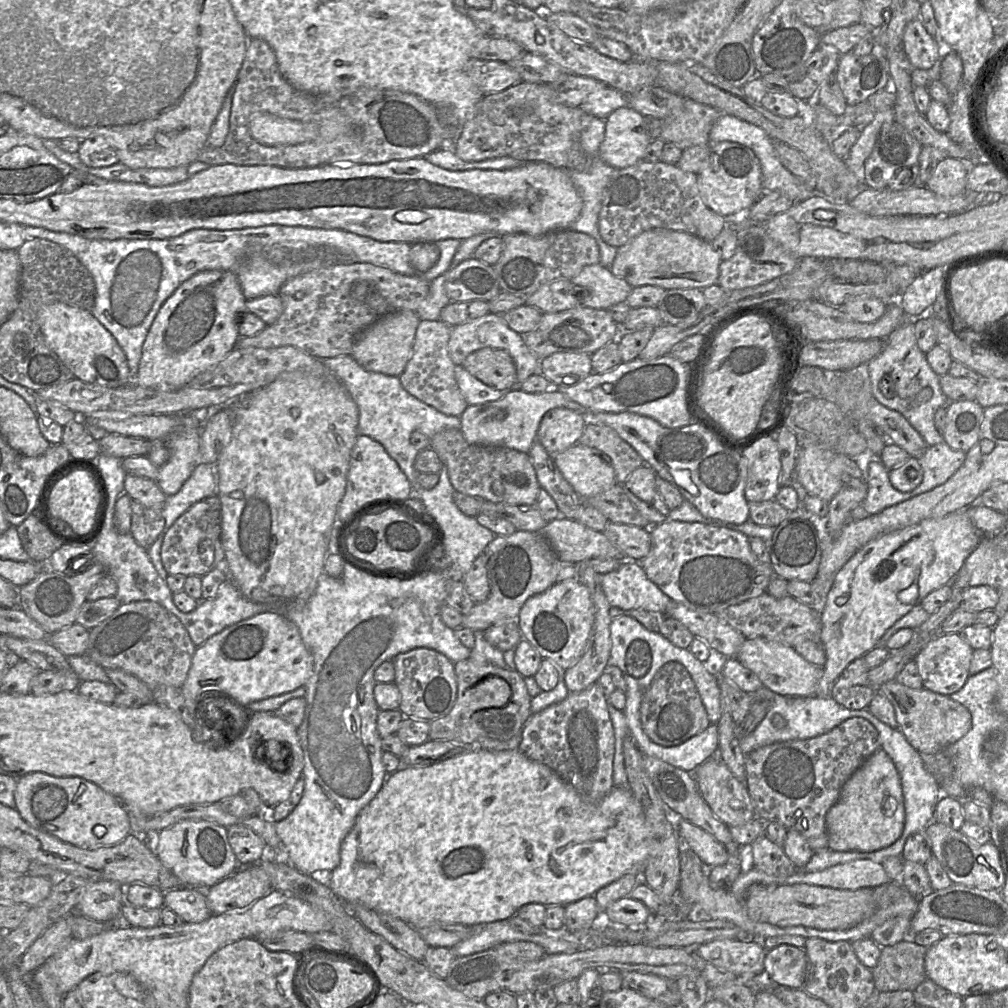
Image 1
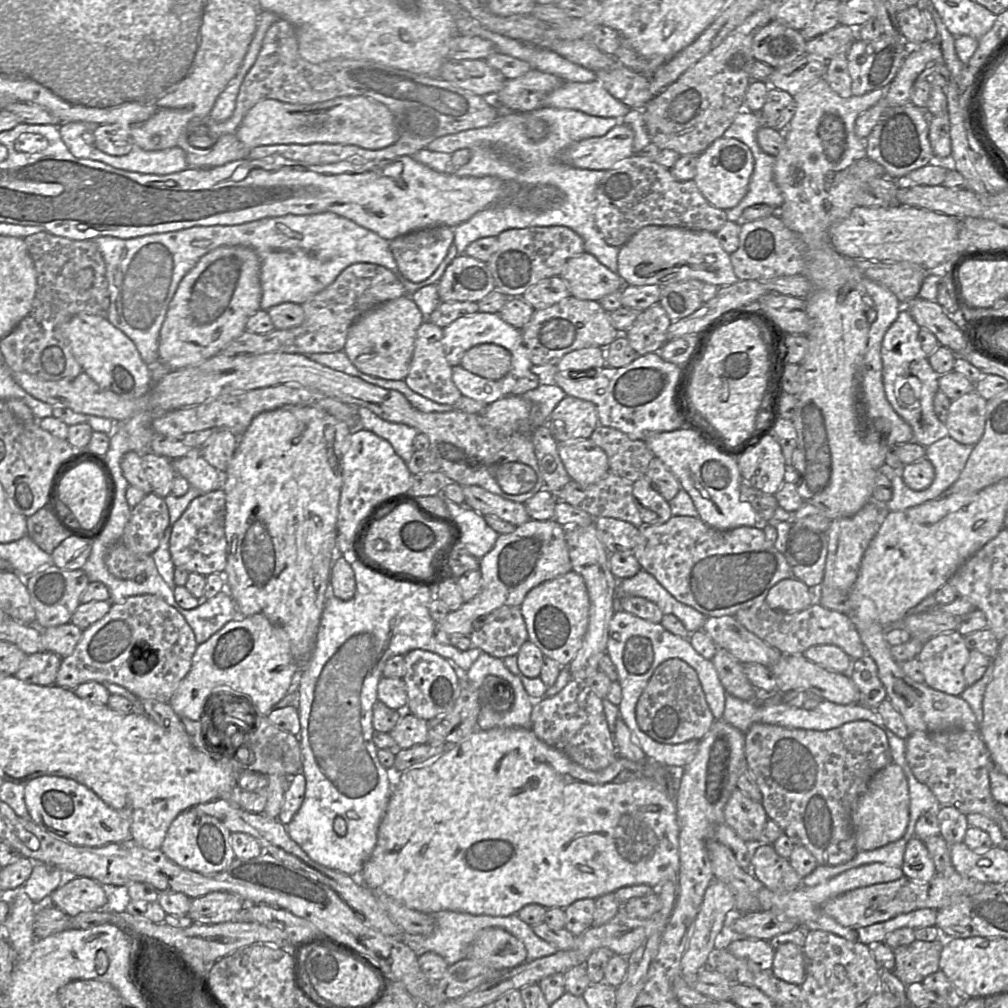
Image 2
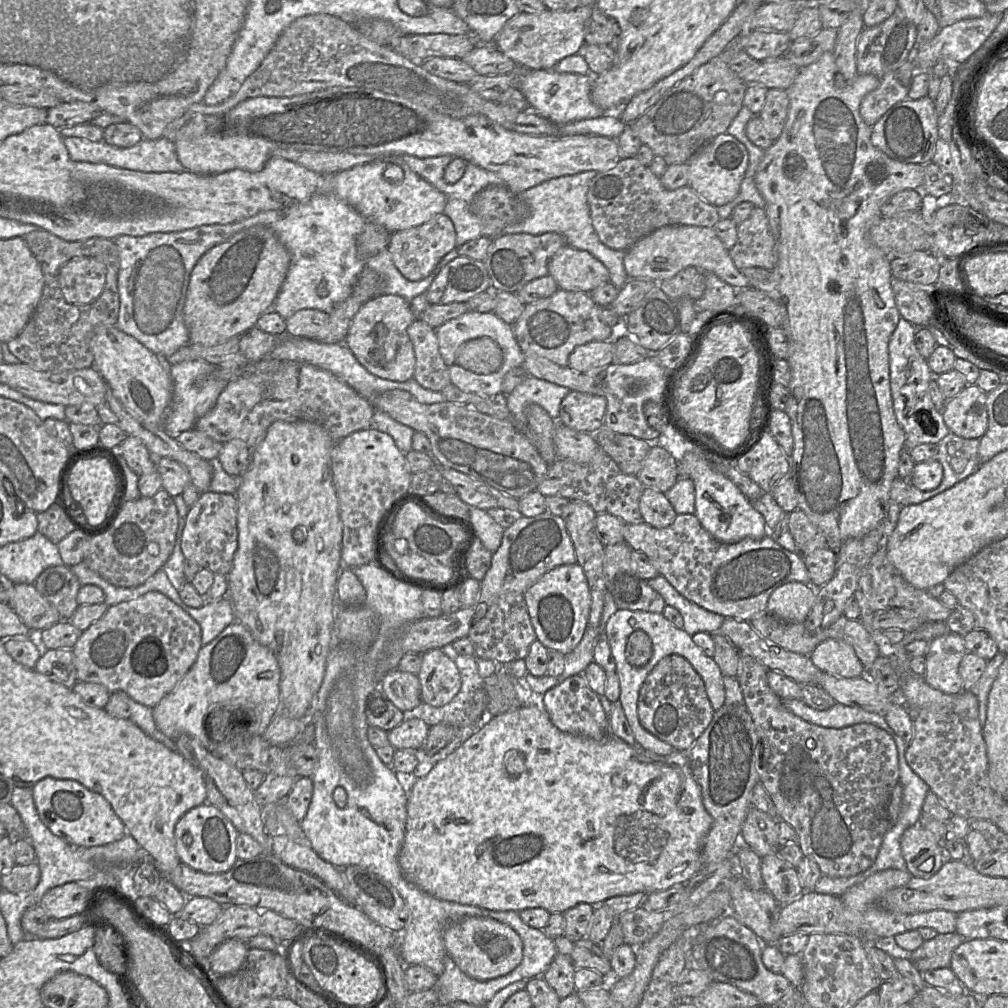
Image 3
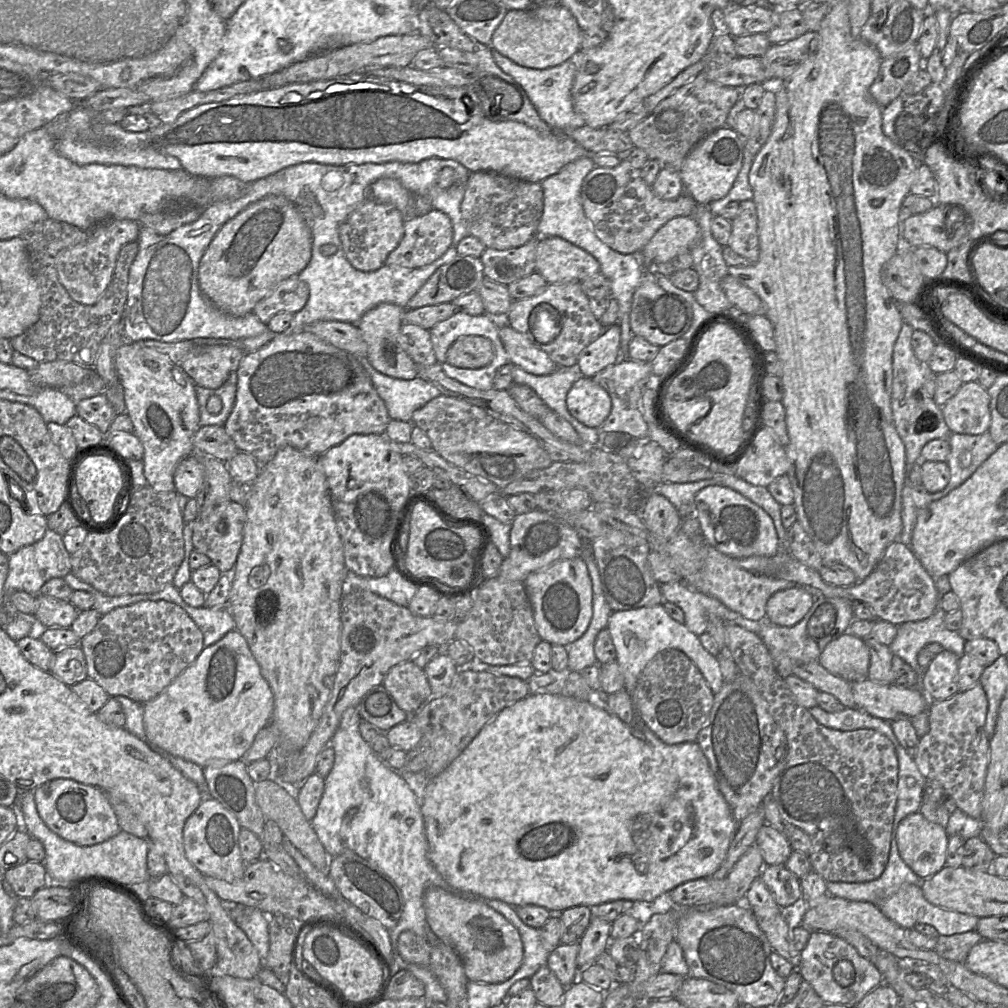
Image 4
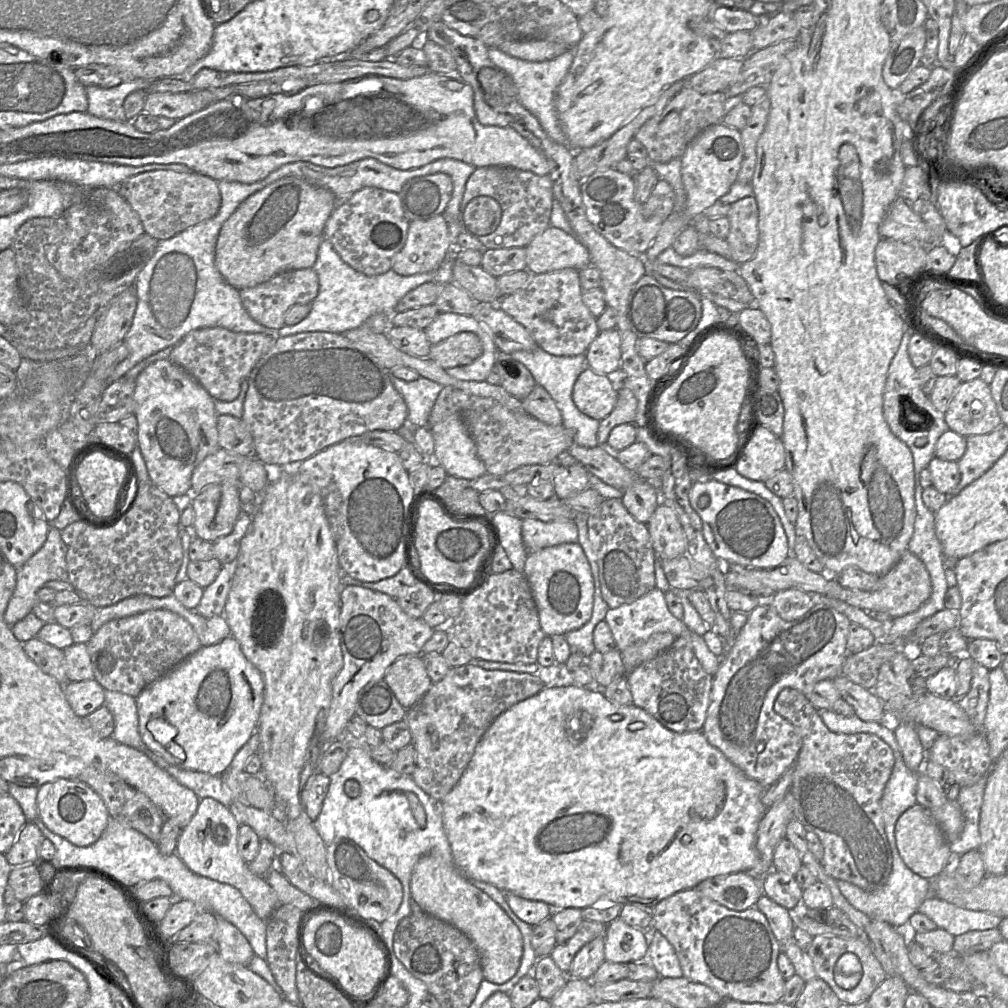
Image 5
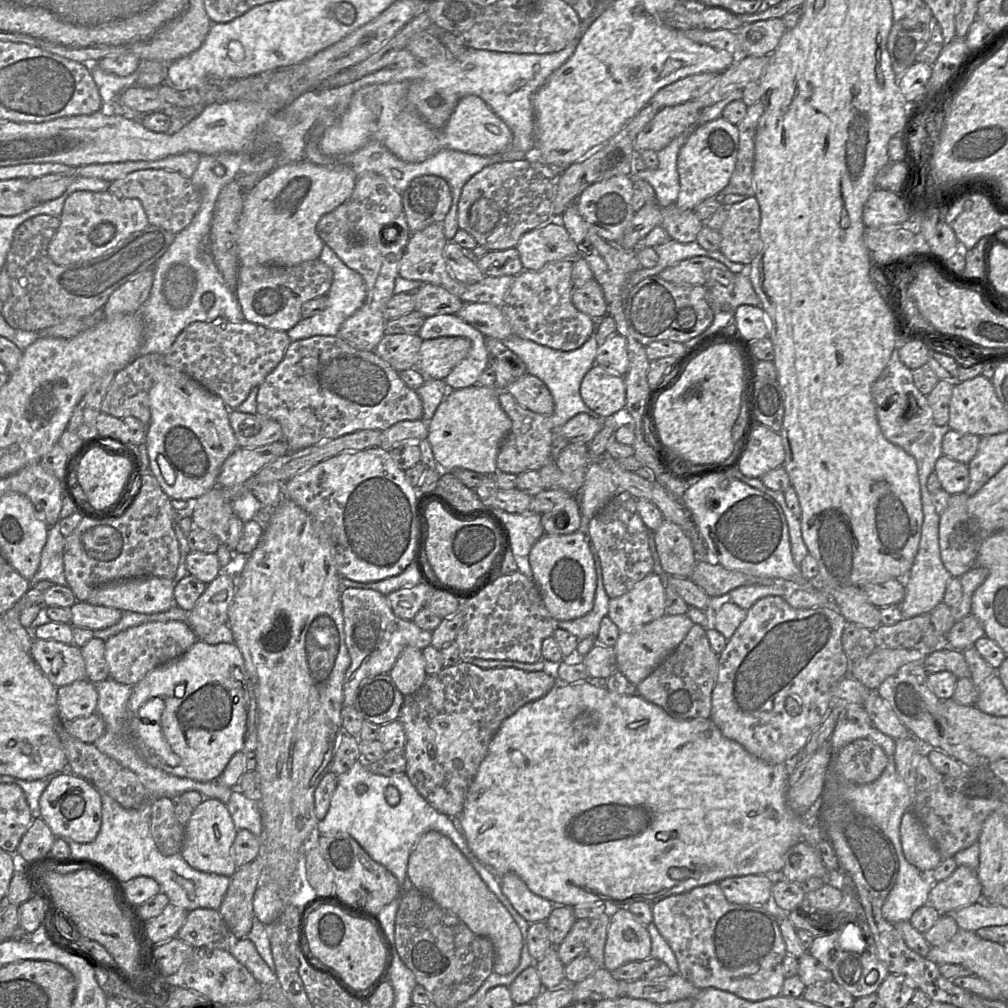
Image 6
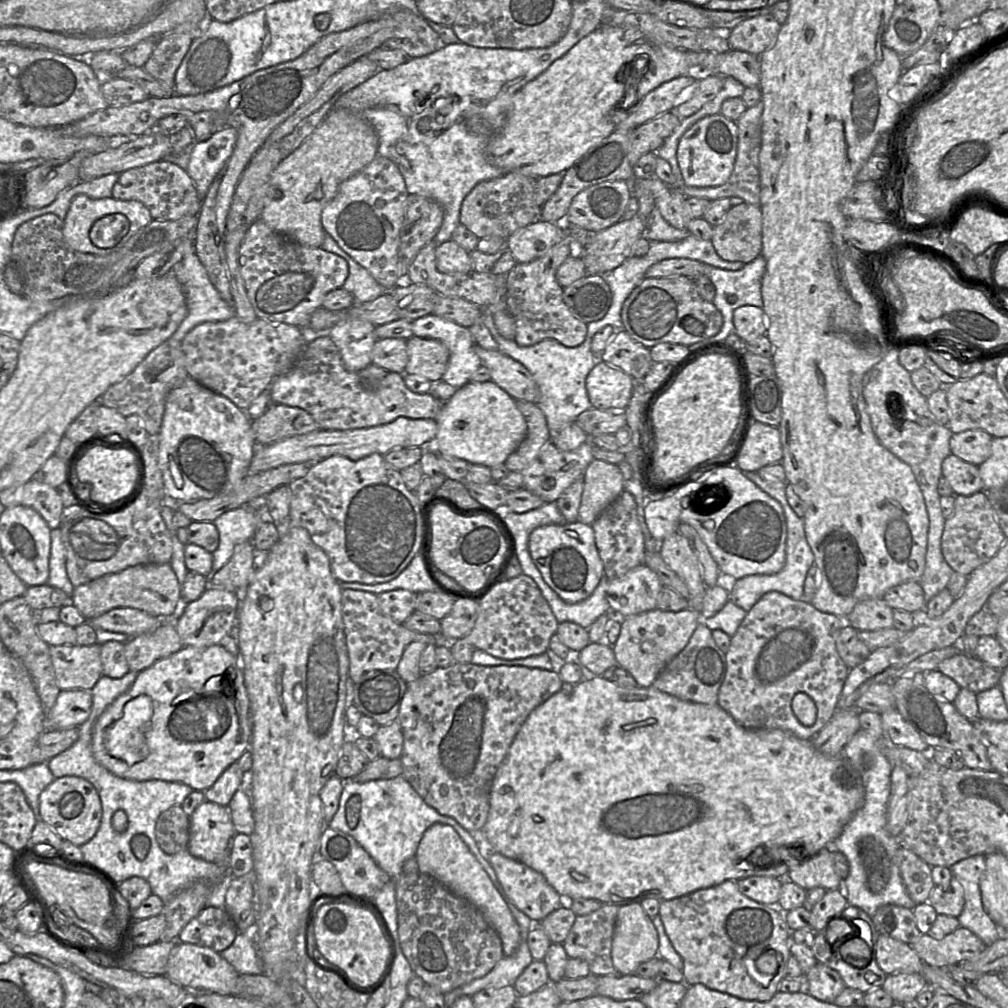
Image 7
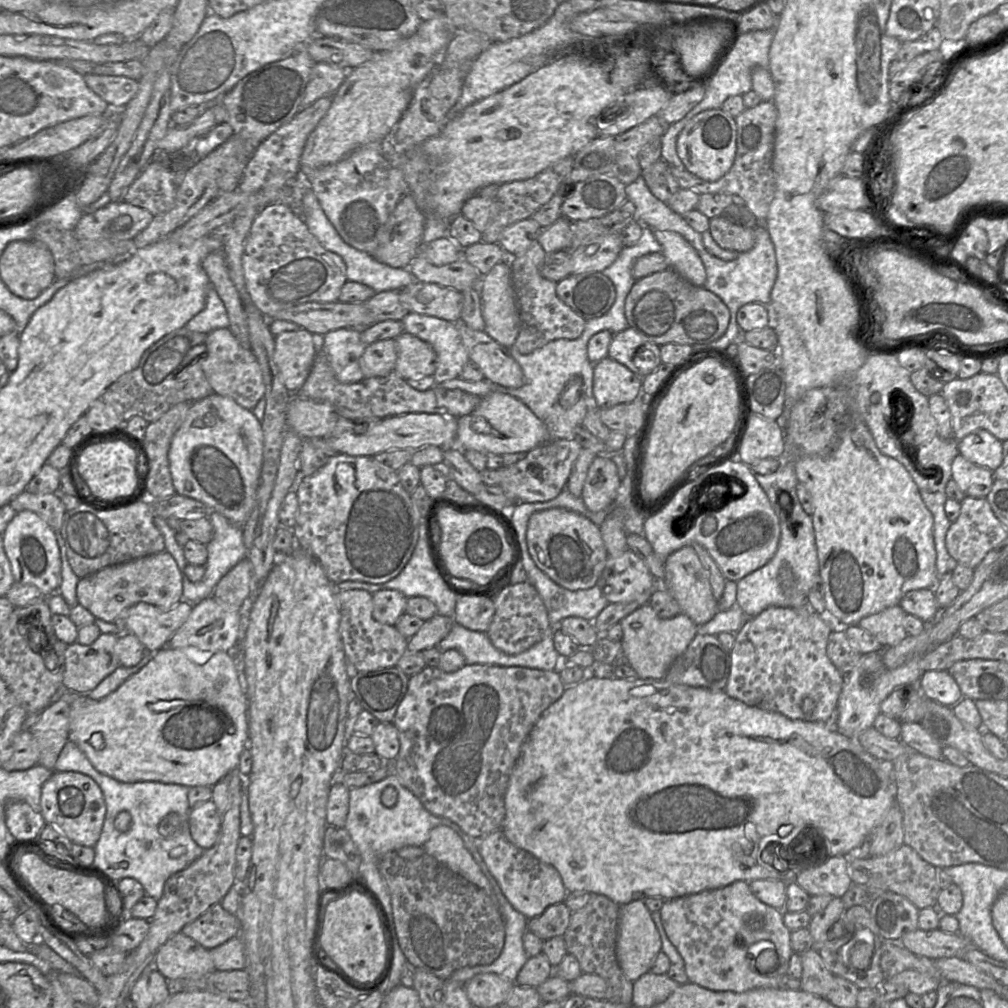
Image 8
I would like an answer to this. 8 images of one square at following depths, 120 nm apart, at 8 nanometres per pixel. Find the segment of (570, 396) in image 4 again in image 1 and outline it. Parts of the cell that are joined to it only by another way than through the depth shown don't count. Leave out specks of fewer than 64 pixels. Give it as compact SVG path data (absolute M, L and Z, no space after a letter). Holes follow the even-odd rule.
M554 408L543 416L537 441L553 455L579 443L588 417L568 408Z

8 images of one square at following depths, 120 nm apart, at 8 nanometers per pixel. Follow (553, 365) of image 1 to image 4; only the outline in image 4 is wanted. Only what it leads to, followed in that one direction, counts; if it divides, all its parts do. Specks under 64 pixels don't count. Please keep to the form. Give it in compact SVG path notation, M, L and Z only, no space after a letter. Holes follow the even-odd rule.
M606 327L599 338L579 355L577 367L582 376L593 378L598 372L620 359L620 327Z

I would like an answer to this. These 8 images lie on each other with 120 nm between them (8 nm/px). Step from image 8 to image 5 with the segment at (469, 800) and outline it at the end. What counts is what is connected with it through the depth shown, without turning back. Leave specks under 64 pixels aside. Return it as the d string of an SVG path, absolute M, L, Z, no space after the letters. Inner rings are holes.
M470 663L451 667L440 681L431 684L417 703L406 709L404 719L411 732L411 744L416 750L416 765L411 774L414 782L429 796L442 801L458 783L478 742L494 719L514 704L537 694L543 688L543 681L529 673L486 670Z

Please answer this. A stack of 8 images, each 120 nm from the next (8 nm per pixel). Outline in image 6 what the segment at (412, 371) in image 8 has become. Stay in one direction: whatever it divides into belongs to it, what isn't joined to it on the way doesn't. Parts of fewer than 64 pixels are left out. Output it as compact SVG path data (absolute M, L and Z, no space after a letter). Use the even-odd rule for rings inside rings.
M460 336L423 340L417 368L429 379L445 380L451 370L468 356L470 349L470 340Z

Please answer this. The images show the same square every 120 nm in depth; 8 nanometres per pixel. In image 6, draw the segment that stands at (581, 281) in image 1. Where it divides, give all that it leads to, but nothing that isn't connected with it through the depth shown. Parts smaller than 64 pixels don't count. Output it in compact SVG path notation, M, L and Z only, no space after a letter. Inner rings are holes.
M561 217L523 234L515 246L524 270L538 271L560 260L574 260L578 247L561 225Z

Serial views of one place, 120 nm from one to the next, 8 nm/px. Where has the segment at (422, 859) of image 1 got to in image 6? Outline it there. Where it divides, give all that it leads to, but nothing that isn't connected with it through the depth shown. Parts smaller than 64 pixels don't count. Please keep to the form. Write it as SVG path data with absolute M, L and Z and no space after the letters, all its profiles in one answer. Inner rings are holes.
M590 683L564 687L554 686L546 695L526 703L502 722L492 738L487 755L481 762L468 789L463 810L456 821L466 839L470 851L482 864L490 868L494 874L499 877L499 880L503 874L514 872L526 883L527 887L534 894L551 901L551 903L561 903L564 904L565 907L574 907L581 903L610 902L619 908L627 908L632 902L644 901L653 905L670 895L685 893L695 887L717 883L728 877L757 875L767 869L778 868L780 864L780 854L786 853L792 846L804 842L802 818L795 814L786 803L789 775L790 765L788 765L788 763L770 764L753 756L746 751L742 745L726 738L710 718L678 721L670 717L662 708L648 702L637 693L634 695L621 695L611 692L605 687L596 687Z

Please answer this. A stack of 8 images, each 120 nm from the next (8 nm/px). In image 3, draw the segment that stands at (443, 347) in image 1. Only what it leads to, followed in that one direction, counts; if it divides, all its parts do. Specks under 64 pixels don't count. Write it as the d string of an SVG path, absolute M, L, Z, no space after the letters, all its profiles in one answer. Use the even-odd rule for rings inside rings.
M420 319L414 320L407 329L415 355L413 379L422 387L441 392L451 384L449 367L443 361L436 330Z

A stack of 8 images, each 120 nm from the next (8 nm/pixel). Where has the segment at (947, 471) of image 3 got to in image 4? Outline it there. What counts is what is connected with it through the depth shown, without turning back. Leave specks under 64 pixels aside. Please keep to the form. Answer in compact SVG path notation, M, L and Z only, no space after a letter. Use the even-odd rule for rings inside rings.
M989 432L978 435L950 433L948 441L950 453L946 463L950 469L950 479L943 490L928 495L933 501L946 496L965 482L999 446Z

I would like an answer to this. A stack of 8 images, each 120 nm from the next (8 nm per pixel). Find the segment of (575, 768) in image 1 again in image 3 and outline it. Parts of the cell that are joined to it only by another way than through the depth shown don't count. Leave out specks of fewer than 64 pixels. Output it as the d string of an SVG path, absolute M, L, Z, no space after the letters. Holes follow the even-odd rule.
M582 674L561 679L555 686L541 694L541 705L551 722L561 731L602 741L611 736L609 719L598 695L589 687Z

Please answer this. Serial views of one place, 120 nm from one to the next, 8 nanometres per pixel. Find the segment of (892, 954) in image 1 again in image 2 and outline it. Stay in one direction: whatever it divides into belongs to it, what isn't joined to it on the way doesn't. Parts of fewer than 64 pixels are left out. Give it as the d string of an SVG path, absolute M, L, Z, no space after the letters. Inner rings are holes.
M940 937L932 942L915 939L909 945L895 948L892 973L905 985L921 983L939 970L940 955L947 939Z

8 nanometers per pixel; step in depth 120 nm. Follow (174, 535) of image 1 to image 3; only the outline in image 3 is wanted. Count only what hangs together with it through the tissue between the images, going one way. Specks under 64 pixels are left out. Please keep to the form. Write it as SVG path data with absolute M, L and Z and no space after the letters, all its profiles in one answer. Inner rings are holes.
M206 491L189 508L181 538L181 549L187 560L214 574L227 576L238 546L238 504L234 494Z

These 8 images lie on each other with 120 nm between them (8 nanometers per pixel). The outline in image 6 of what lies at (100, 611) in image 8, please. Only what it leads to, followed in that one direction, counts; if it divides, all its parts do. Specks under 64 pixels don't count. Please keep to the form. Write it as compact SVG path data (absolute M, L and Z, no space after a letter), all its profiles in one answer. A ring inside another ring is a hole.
M155 576L131 578L96 588L86 602L121 611L159 613L175 605L174 588L172 579Z

